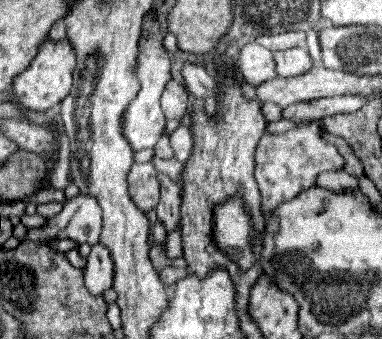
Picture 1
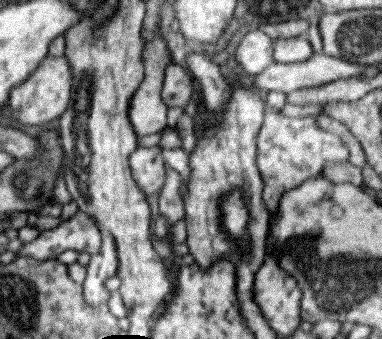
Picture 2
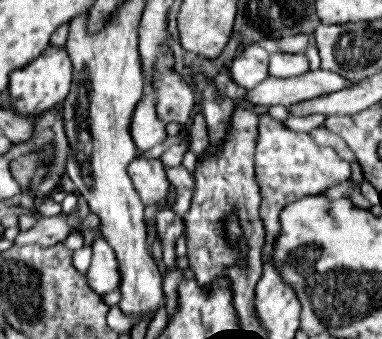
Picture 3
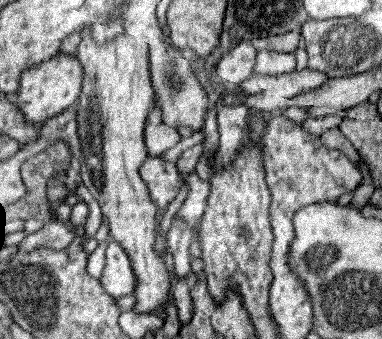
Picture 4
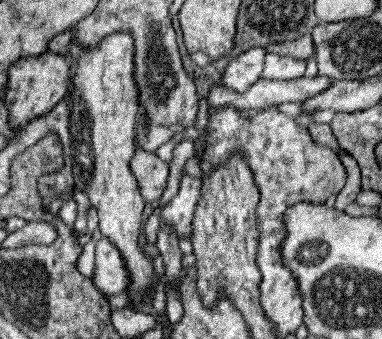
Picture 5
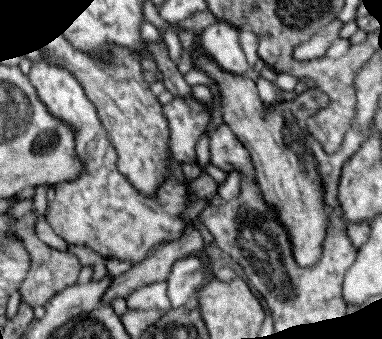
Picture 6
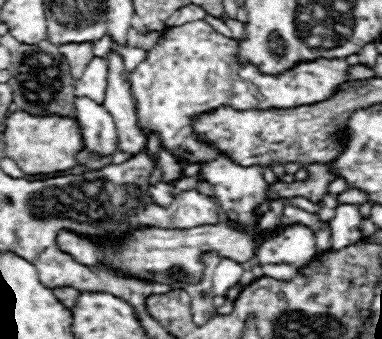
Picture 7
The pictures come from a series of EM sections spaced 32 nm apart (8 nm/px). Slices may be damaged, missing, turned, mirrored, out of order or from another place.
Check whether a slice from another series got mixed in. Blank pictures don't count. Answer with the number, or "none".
none

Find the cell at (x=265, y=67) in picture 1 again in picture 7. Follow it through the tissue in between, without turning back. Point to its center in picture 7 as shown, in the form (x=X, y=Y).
(x=100, y=135)

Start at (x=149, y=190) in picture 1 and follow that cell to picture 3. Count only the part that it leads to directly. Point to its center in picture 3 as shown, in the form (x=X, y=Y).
(x=147, y=175)

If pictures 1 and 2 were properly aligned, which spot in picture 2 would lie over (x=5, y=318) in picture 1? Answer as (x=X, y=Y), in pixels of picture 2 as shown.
(x=3, y=331)

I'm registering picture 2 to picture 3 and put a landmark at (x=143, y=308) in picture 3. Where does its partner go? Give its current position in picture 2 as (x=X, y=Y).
(x=145, y=295)

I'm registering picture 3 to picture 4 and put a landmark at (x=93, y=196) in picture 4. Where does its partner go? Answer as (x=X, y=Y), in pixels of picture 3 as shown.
(x=82, y=193)

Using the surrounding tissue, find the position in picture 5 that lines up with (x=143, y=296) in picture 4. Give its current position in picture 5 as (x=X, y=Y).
(x=132, y=293)

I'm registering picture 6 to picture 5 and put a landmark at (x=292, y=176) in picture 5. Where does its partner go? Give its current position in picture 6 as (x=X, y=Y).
(x=96, y=203)

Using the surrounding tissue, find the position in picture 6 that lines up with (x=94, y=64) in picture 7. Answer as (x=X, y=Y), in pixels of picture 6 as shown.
(x=135, y=301)

